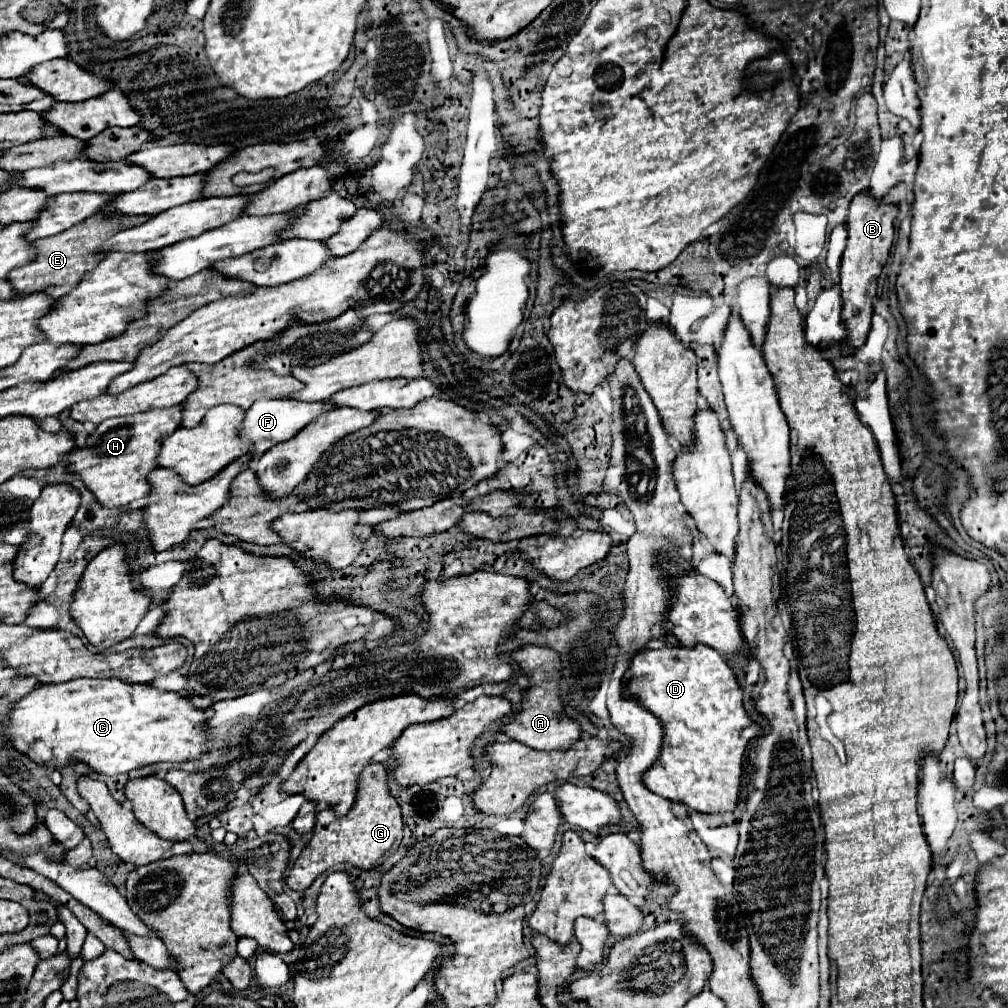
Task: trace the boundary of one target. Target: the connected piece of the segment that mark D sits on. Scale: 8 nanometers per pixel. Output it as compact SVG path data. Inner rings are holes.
M665 645L661 649L645 649L639 651L629 661L629 671L625 673L625 677L629 677L631 689L629 697L639 701L639 705L651 709L651 713L661 721L661 727L665 727L661 757L657 757L655 765L649 767L647 773L643 775L643 783L647 785L647 789L669 801L683 803L693 811L701 813L733 811L739 803L737 797L741 785L745 747L755 735L761 733L761 727L747 717L743 709L743 691L731 667L723 661L723 657L707 645L695 647Z

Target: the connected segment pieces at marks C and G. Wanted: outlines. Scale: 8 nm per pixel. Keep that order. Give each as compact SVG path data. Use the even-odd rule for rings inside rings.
M73 679L31 691L15 703L9 721L3 729L5 741L37 765L61 769L69 763L85 763L101 775L121 775L161 761L193 761L199 759L209 745L203 709L195 709L191 699L159 691L151 685L129 685L119 679Z
M383 763L367 765L361 771L359 785L357 785L357 801L353 809L345 817L335 817L333 809L323 809L317 815L313 837L301 851L299 859L295 861L287 885L293 891L303 891L311 887L311 883L331 869L335 863L351 863L357 869L369 871L383 865L387 859L383 855L391 855L399 849L403 839L403 821L401 821L401 807L389 795L389 773L385 771Z

